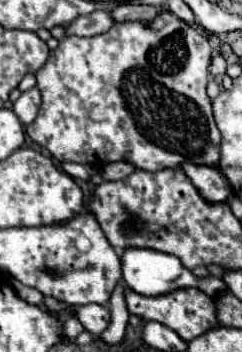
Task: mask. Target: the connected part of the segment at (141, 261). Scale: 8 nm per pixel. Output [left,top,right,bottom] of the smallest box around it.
[122,249,226,297]

